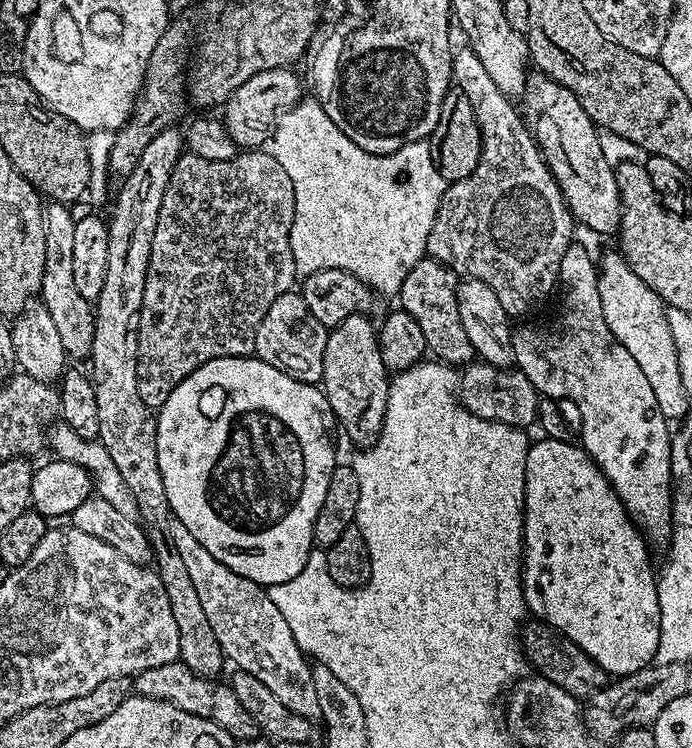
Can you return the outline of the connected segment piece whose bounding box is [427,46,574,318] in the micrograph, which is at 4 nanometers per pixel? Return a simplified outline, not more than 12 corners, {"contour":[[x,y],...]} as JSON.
{"contour":[[471,47],[452,79],[480,161],[427,255],[509,317],[558,288],[574,221],[525,117]]}

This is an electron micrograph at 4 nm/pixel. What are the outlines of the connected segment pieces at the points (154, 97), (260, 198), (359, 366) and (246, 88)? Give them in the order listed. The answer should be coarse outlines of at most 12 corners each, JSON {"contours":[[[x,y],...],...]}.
{"contours":[[[150,60],[108,171],[128,176],[184,112],[181,60]],[[178,161],[158,210],[138,394],[253,355],[293,291],[275,163]],[[369,317],[326,338],[322,391],[363,450],[380,436],[390,373]],[[291,67],[246,78],[224,101],[237,149],[267,145],[300,103]]]}

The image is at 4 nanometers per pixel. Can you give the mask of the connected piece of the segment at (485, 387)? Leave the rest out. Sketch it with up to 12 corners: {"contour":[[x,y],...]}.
{"contour":[[473,362],[460,404],[483,420],[528,430],[541,395],[518,370]]}

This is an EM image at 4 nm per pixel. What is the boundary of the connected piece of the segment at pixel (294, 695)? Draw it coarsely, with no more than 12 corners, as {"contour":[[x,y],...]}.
{"contour":[[168,529],[218,646],[286,710],[318,690],[269,589]]}

